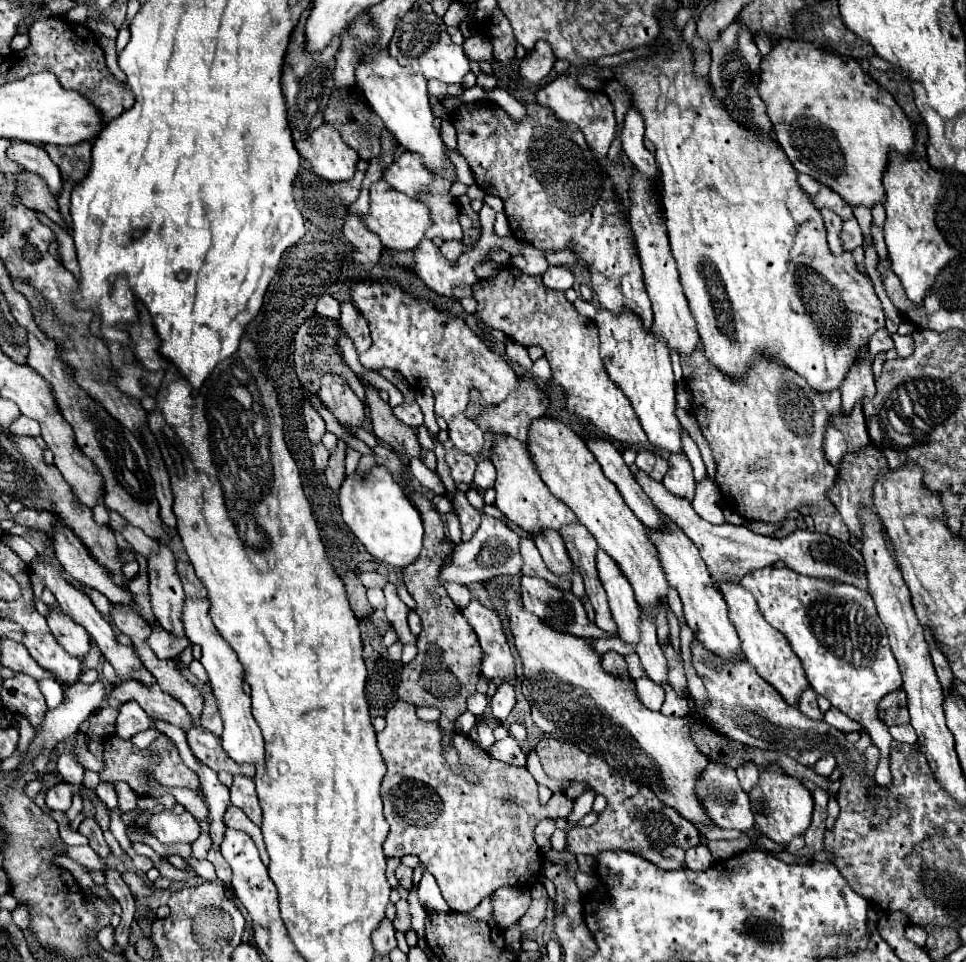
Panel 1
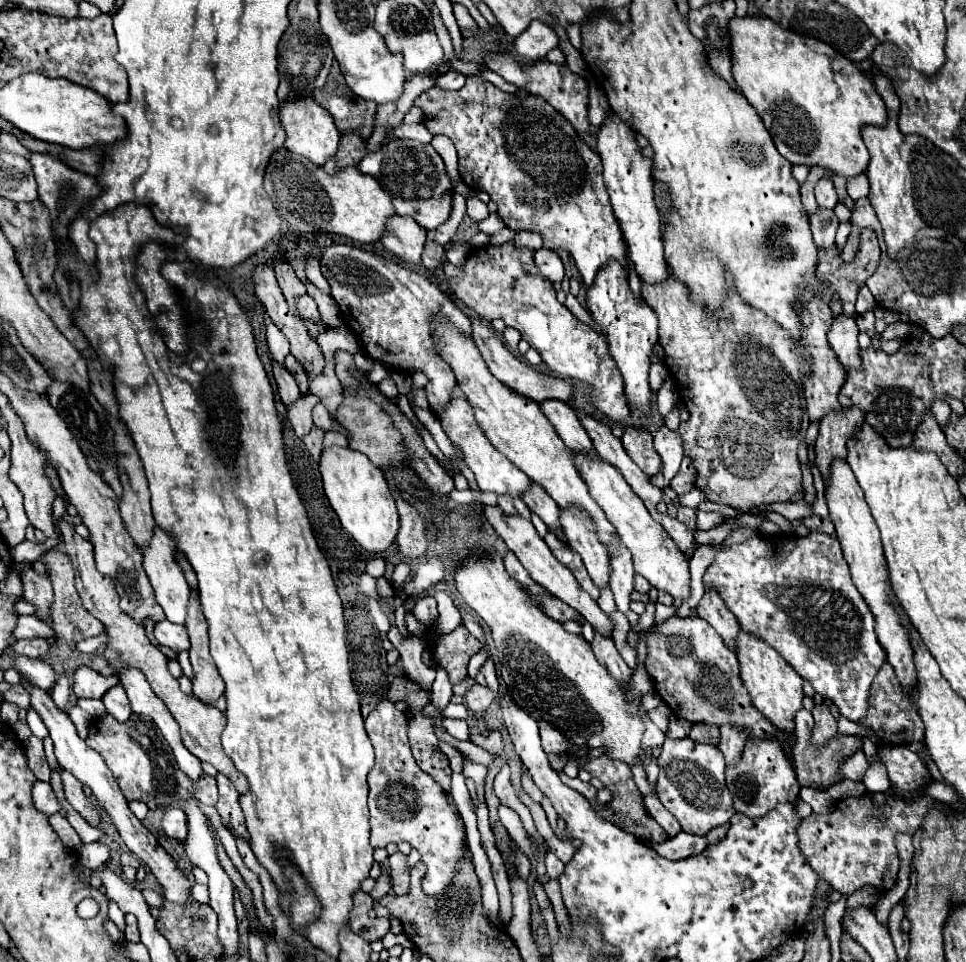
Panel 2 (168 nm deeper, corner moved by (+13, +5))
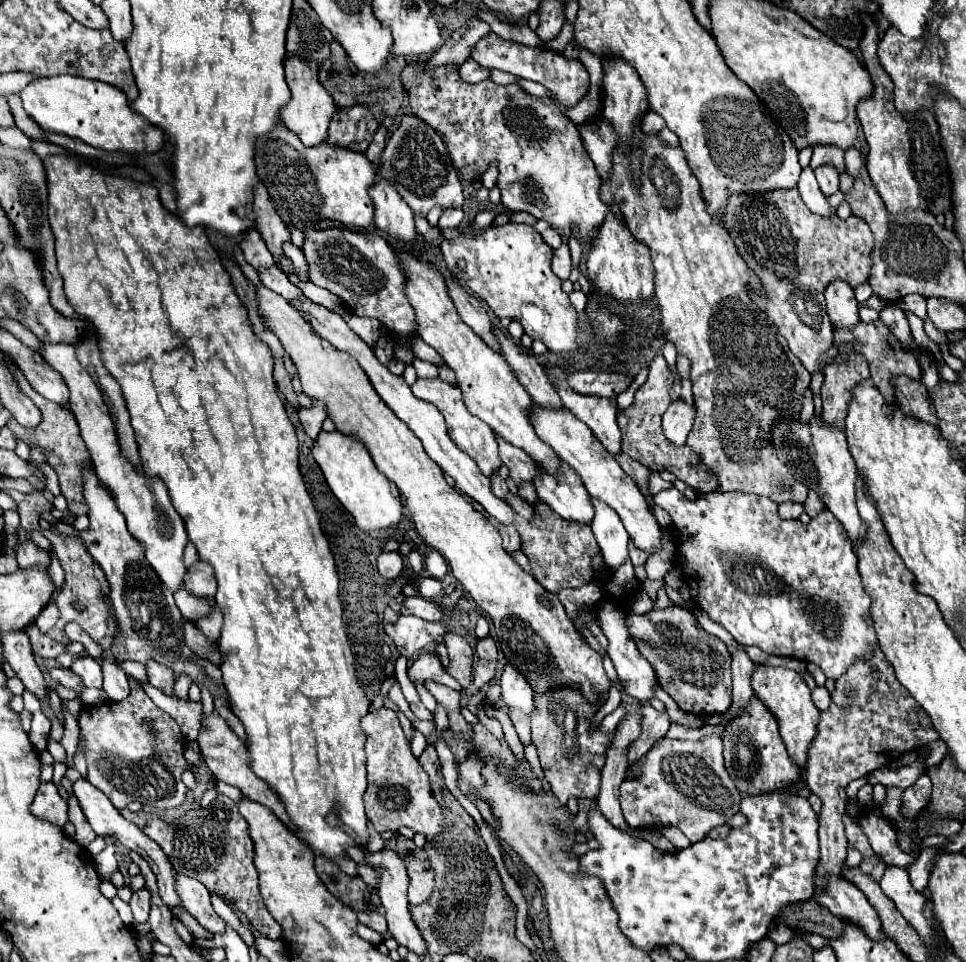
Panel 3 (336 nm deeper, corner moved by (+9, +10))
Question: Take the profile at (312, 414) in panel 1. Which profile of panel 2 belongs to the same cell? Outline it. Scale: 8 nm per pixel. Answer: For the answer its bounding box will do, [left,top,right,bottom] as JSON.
[274,363,300,407]

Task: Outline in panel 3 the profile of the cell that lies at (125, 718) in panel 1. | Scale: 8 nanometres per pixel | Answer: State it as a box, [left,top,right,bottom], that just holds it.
[102,658,130,702]

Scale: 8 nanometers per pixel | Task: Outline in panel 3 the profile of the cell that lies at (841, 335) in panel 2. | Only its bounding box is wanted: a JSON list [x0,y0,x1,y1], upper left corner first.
[826,280,860,328]

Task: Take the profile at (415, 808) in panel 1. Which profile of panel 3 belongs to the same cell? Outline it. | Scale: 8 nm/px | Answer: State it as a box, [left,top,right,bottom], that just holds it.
[362,708,444,840]

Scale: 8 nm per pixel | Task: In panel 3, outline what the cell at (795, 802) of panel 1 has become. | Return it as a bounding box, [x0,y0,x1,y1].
[722,698,800,794]

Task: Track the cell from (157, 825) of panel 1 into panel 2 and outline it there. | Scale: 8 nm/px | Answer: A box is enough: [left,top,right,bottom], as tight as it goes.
[164,807,186,841]

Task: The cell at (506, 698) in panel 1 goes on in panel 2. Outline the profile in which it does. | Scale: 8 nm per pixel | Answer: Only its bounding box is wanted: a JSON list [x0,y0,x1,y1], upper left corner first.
[476,659,498,695]

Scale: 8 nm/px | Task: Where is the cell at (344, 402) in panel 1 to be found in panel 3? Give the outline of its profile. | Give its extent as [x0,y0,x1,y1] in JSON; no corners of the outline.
[240,228,274,268]

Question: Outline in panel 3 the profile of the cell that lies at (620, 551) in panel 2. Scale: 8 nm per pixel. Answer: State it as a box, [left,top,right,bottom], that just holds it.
[590,498,630,570]

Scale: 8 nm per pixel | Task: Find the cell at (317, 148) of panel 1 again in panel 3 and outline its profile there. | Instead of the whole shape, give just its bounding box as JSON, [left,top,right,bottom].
[280,58,336,146]

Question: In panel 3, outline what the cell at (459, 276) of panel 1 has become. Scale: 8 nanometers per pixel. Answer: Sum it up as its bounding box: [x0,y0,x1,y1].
[370,170,416,240]

